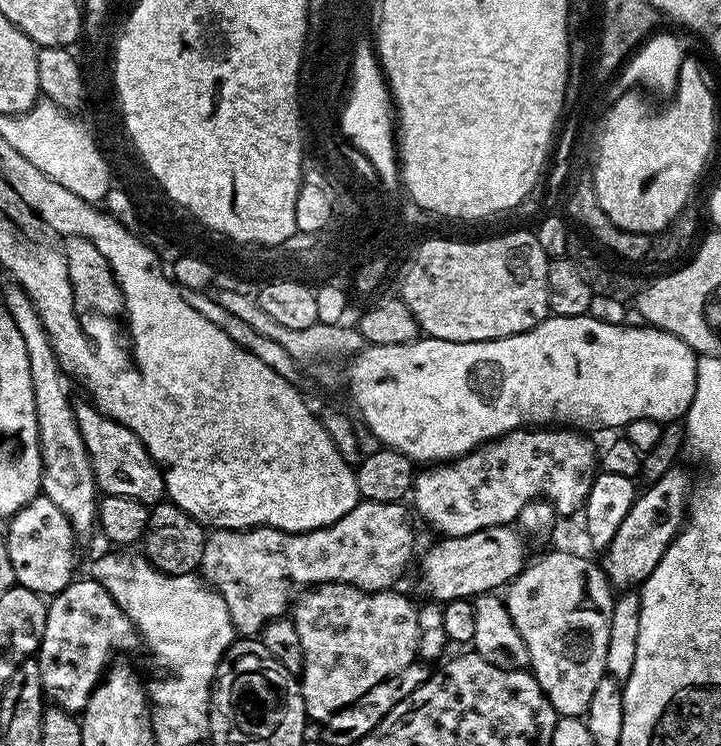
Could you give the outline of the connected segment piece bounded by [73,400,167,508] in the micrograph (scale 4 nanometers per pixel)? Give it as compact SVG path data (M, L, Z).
M77 401L73 409L91 460L97 489L108 496L132 497L149 508L161 503L167 495L164 474L138 436L128 427L97 411L89 401Z

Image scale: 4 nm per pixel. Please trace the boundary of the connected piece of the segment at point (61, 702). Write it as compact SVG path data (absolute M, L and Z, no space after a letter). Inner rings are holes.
M91 578L73 579L47 601L46 630L38 659L44 695L55 707L73 714L84 711L90 694L100 685L115 652L128 652L138 644L136 627L111 594Z

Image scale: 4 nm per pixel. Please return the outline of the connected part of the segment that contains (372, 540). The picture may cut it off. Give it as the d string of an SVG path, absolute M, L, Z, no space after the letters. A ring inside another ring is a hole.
M361 499L354 510L338 518L338 522L309 532L283 532L277 528L248 528L239 532L217 528L207 533L198 572L206 581L207 587L217 592L226 602L237 633L241 637L252 638L263 632L271 620L281 619L301 594L318 584L349 584L367 592L395 589L416 548L416 536L408 521L409 509L404 507L403 503Z

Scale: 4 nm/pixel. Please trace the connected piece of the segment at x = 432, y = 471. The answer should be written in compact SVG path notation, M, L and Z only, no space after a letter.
M556 426L516 428L456 460L440 462L417 471L412 481L411 507L414 512L416 507L417 514L434 531L440 532L436 534L441 537L474 534L474 530L490 526L515 525L522 514L522 506L537 498L549 500L561 517L572 516L575 512L577 515L584 507L598 471L598 448L596 450L584 436L587 435L576 430L561 430Z

